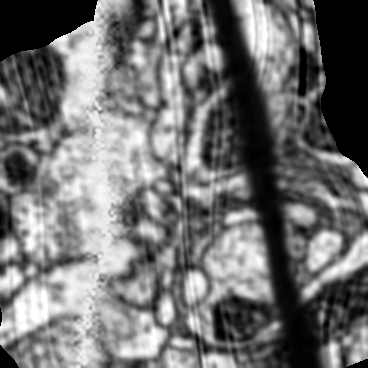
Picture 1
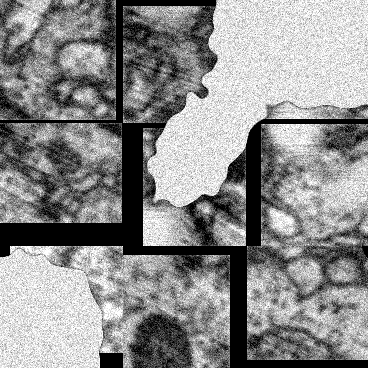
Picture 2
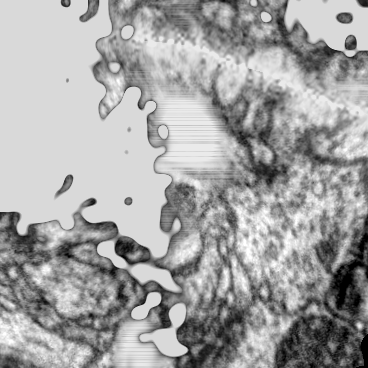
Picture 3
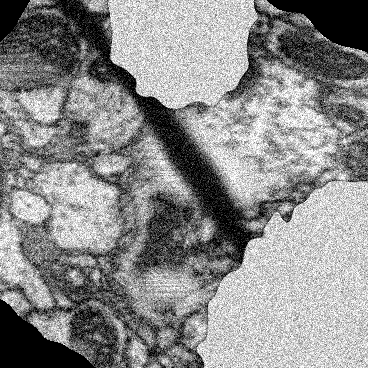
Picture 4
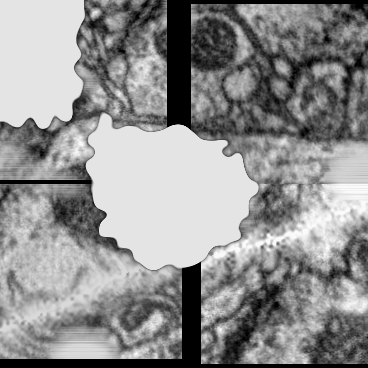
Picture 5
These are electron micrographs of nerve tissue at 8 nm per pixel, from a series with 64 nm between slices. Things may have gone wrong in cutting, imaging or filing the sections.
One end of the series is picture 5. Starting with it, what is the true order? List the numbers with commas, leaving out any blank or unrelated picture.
5, 1, 3, 4, 2

